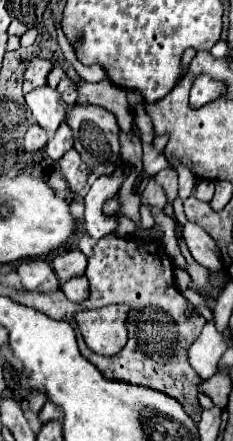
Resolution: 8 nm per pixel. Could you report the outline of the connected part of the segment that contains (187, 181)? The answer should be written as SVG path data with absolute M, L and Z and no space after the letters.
M170 161L176 169L178 169L178 177L180 177L180 191L178 191L178 197L184 201L192 195L192 187L194 187L194 179L196 175L190 171L190 169L184 169L184 165L180 165L178 161Z

